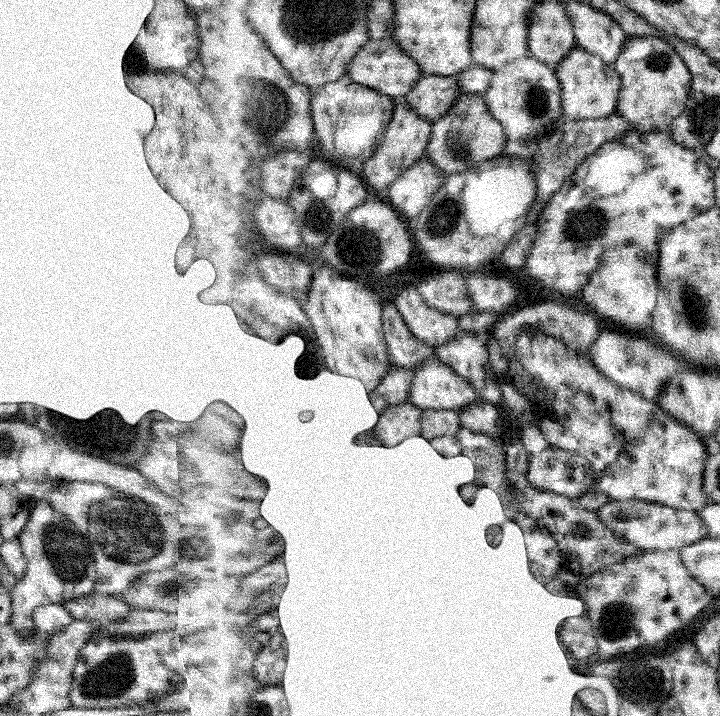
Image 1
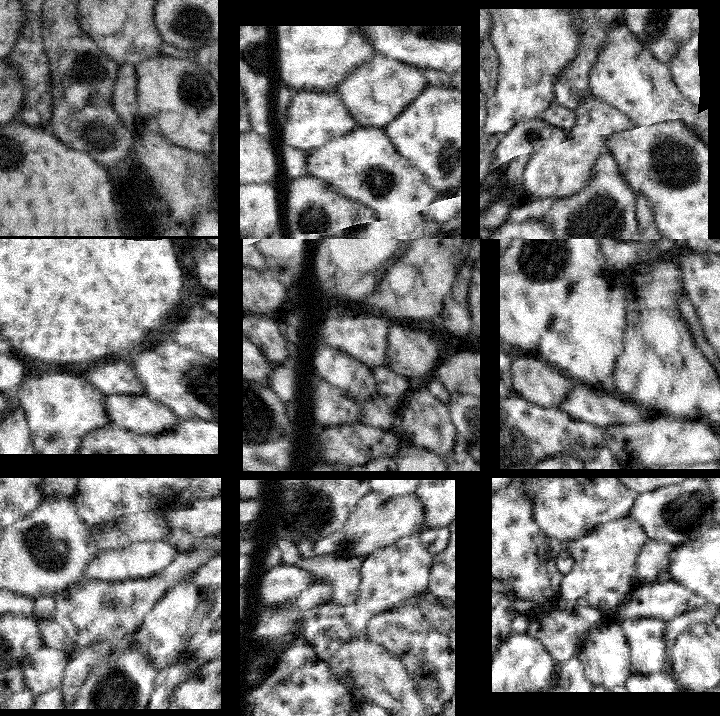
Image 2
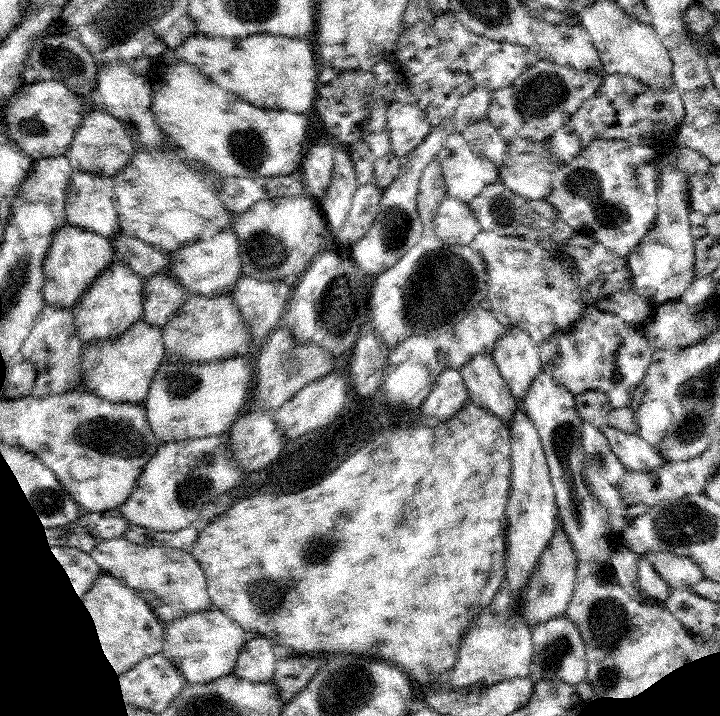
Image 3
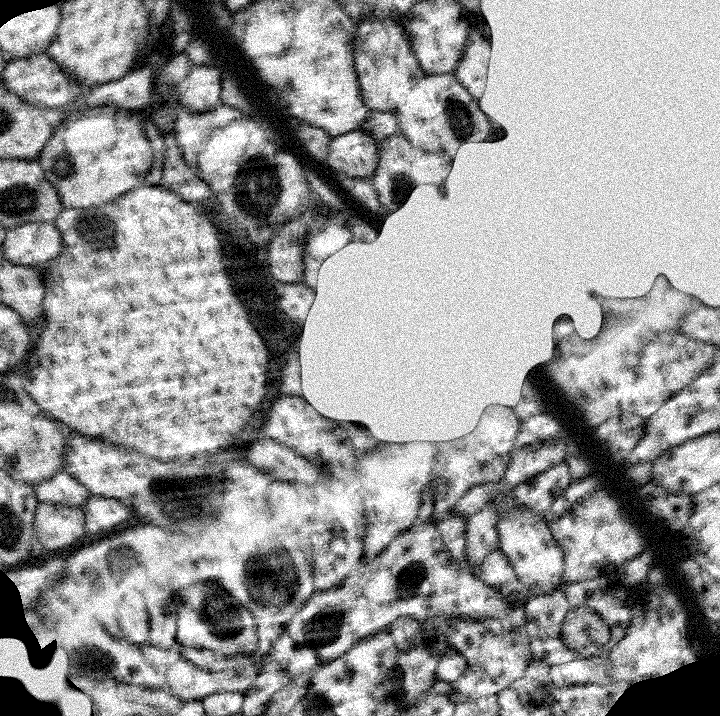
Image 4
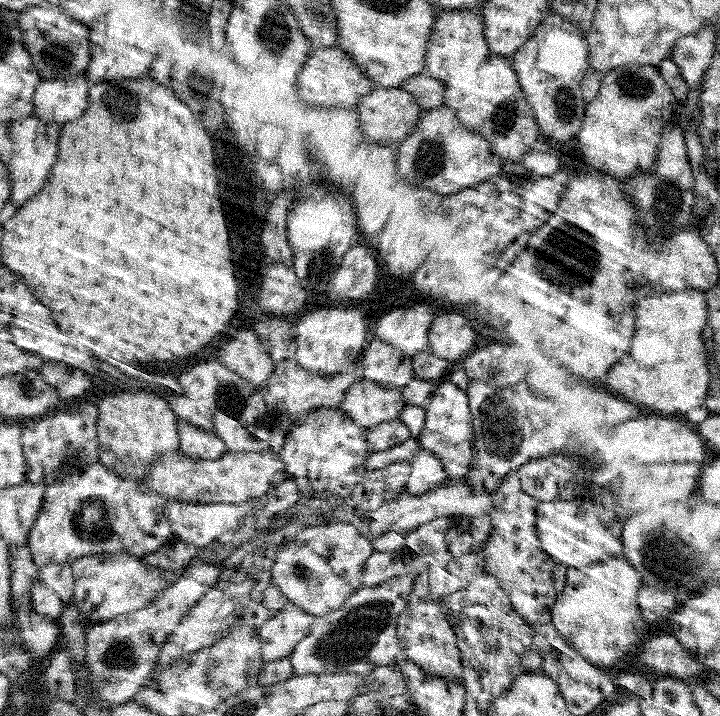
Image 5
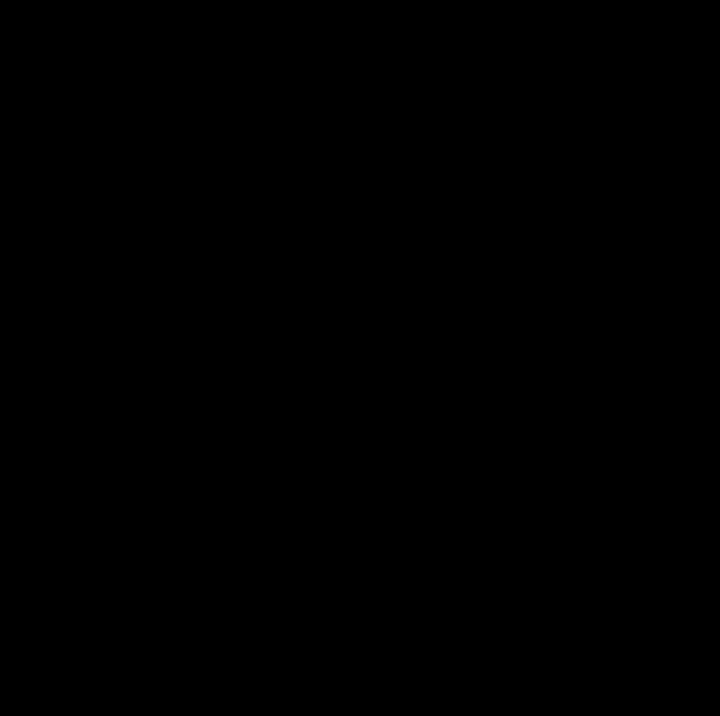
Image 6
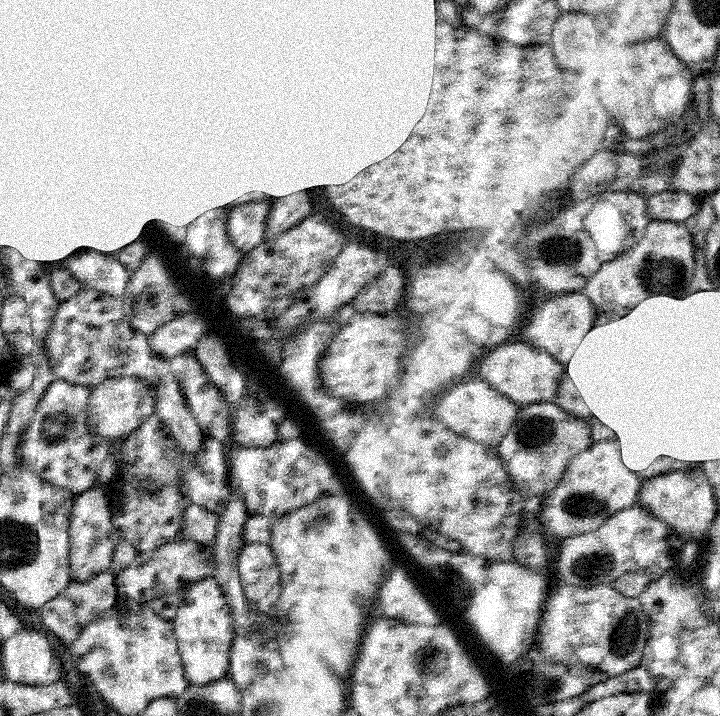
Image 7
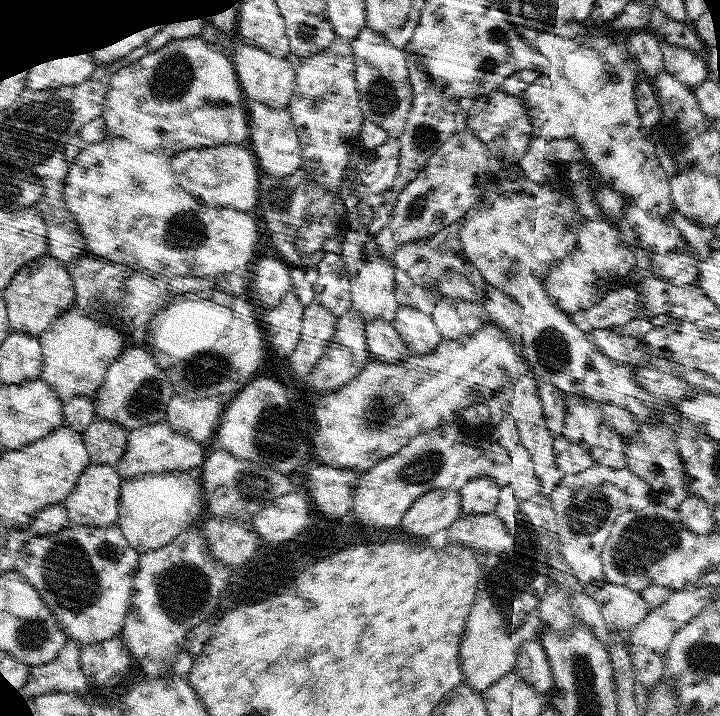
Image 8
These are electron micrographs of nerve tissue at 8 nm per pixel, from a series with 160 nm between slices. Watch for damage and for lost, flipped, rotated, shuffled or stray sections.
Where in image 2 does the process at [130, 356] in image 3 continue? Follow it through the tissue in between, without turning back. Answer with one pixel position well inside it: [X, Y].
[248, 159]

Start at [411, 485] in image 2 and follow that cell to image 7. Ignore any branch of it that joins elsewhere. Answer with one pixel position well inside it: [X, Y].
[248, 429]

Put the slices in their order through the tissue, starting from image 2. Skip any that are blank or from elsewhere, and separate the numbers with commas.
2, 5, 7, 4, 1, 8, 3

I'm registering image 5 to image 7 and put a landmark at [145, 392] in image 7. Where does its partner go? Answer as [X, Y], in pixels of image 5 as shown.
[407, 592]

